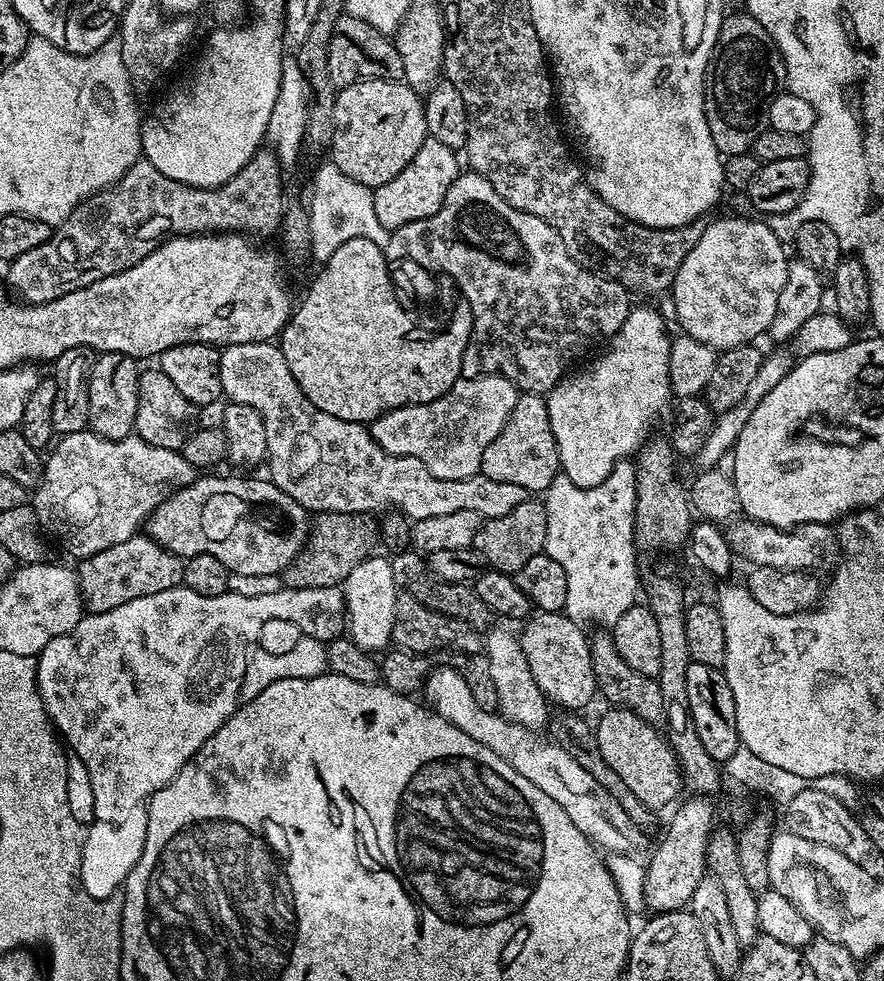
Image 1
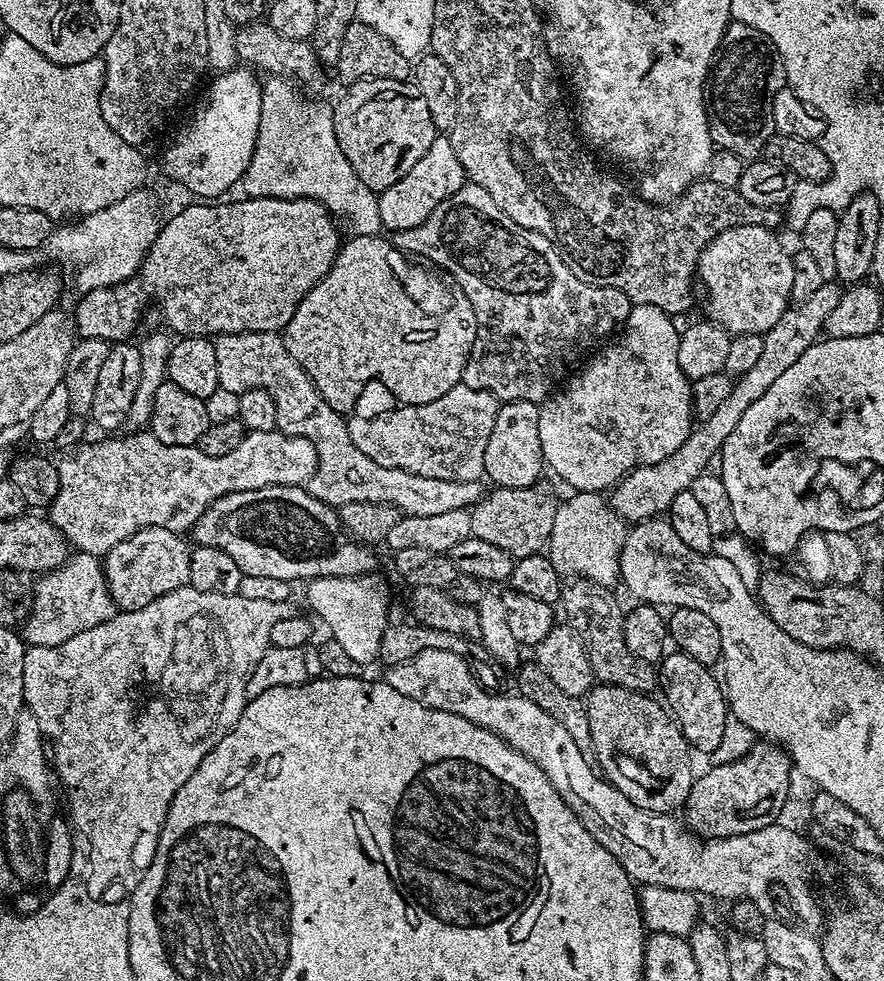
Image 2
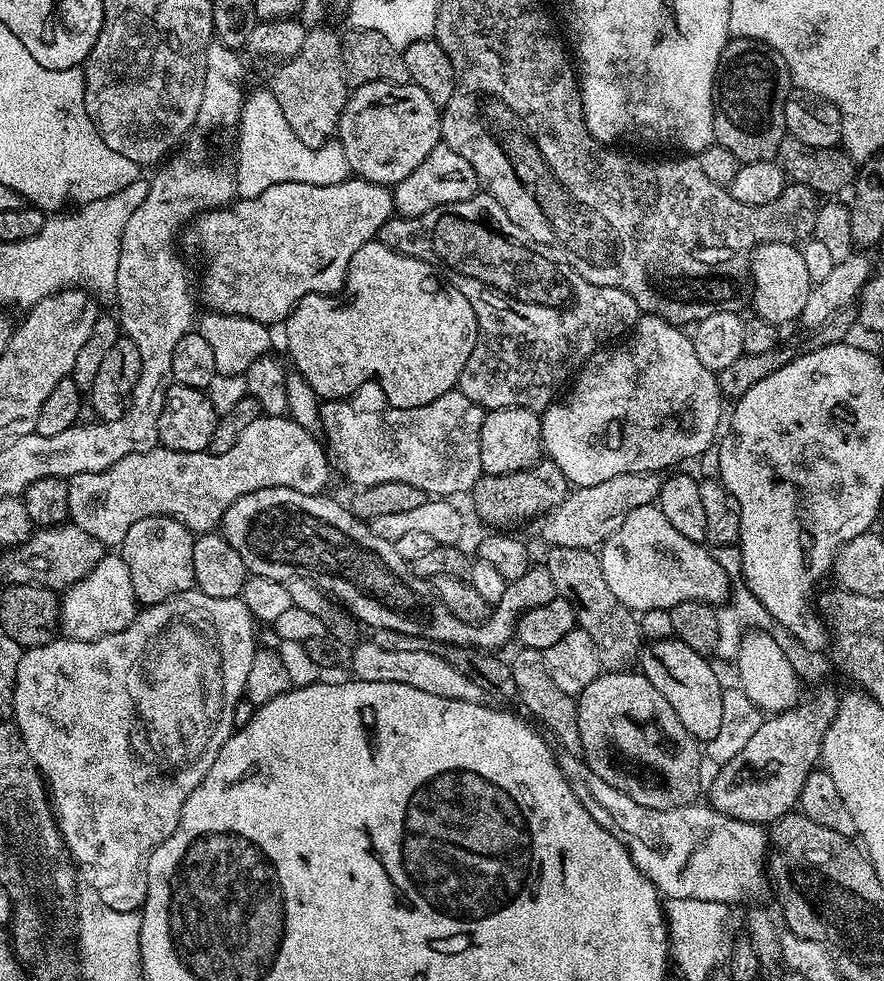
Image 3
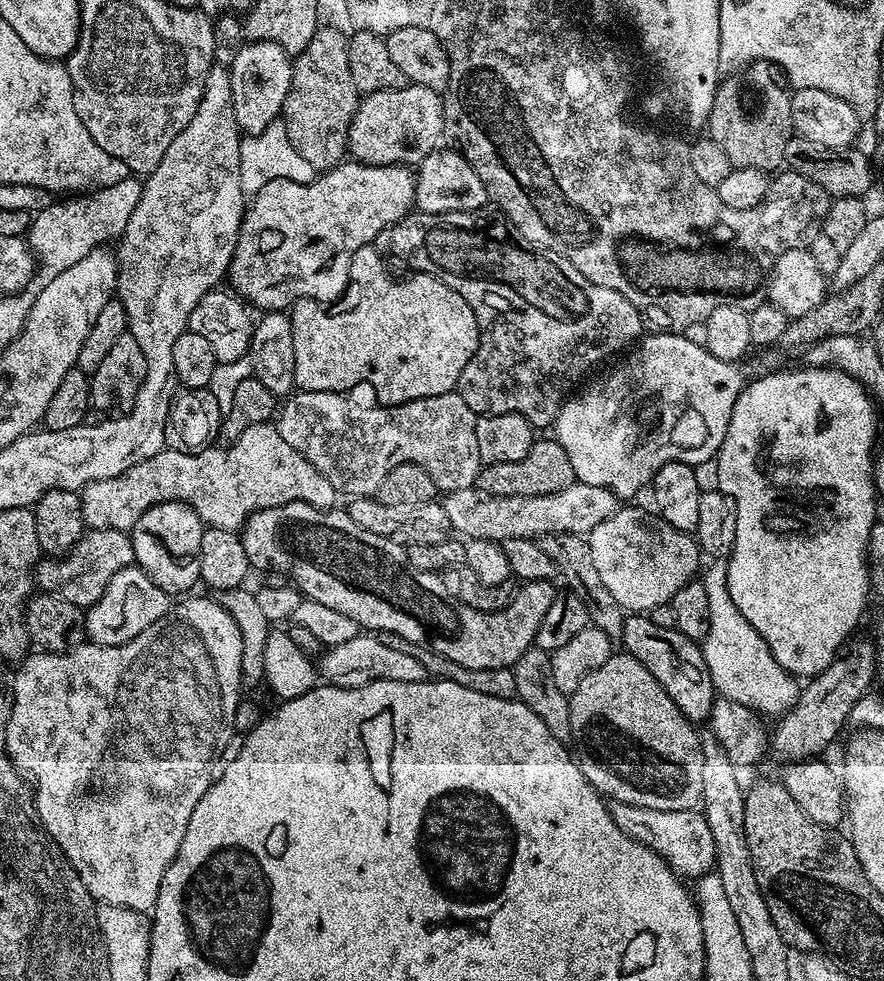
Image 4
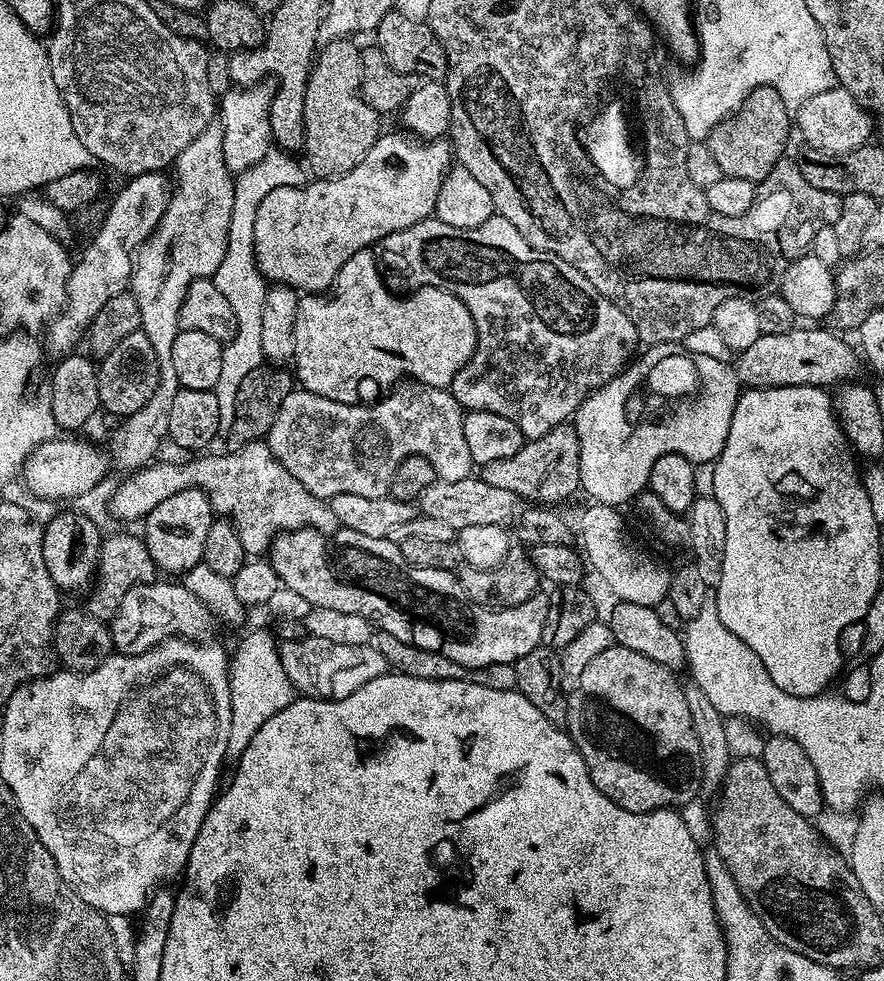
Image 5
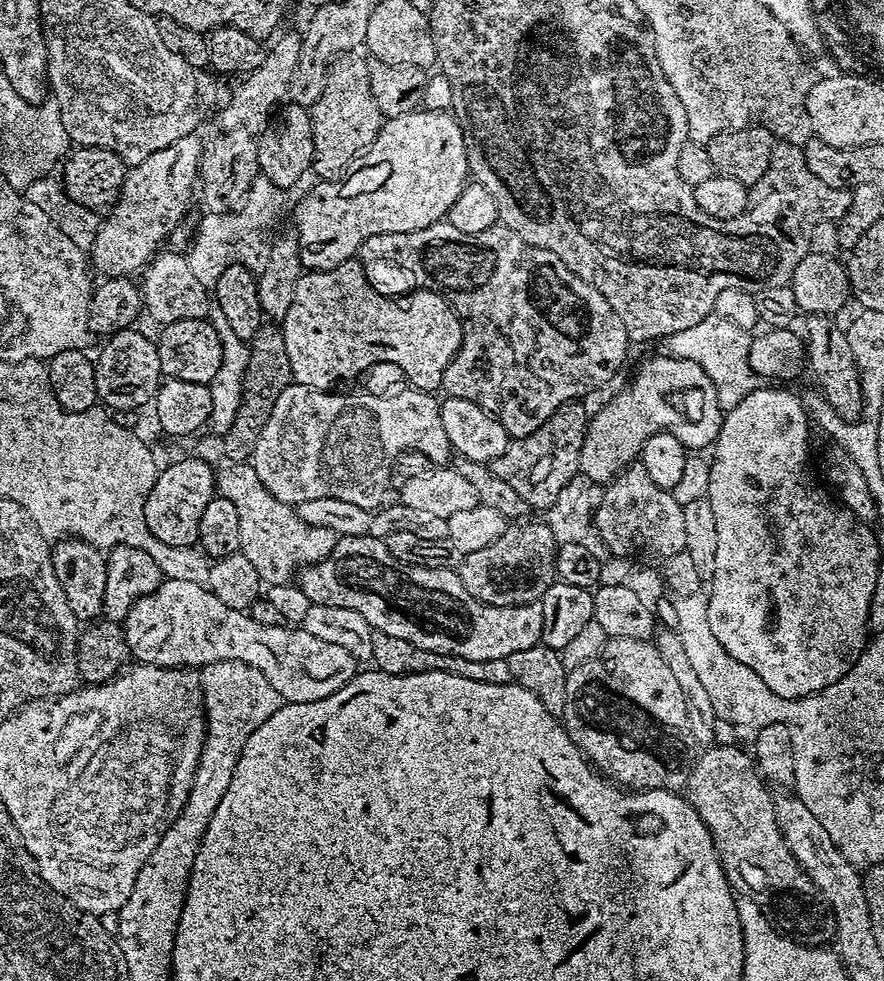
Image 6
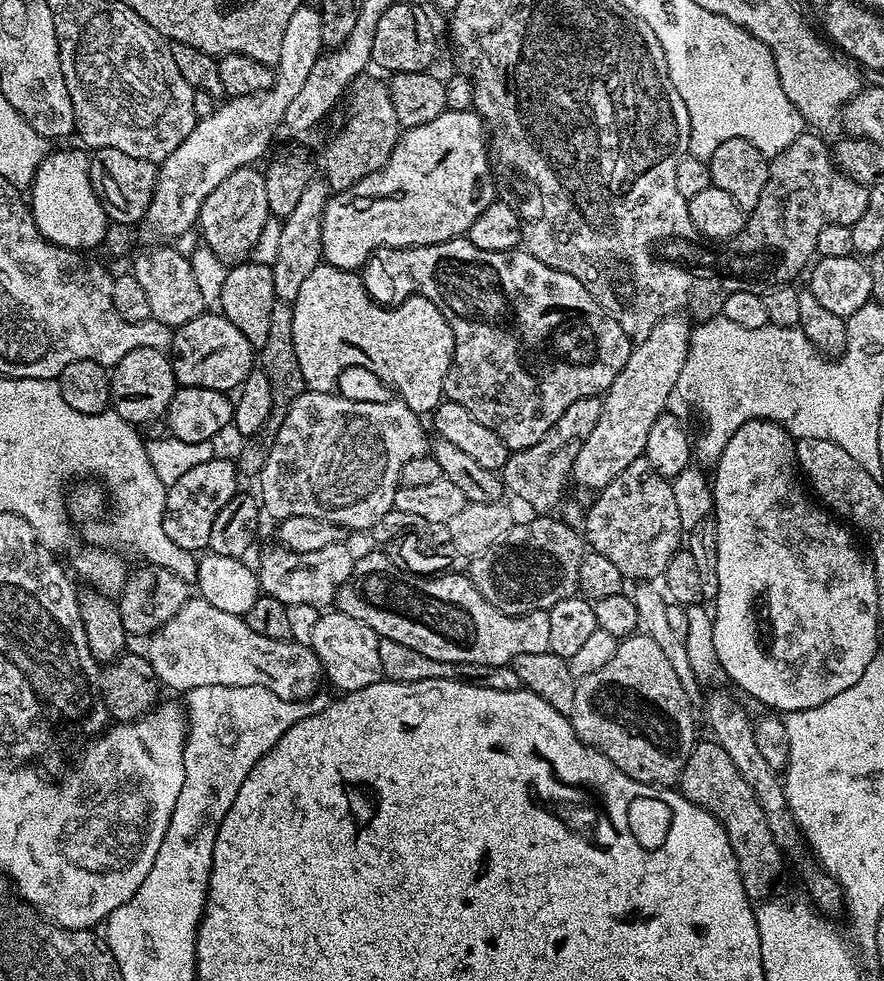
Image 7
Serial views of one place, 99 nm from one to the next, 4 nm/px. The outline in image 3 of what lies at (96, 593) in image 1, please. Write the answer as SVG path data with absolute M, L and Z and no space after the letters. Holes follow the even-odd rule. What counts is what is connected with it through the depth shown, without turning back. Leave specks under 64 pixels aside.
M151 516L134 522L126 534L124 543L119 545L119 555L124 557L126 570L130 570L130 582L134 582L137 601L141 605L157 604L179 592L193 591L194 578L194 534L182 522L169 516Z

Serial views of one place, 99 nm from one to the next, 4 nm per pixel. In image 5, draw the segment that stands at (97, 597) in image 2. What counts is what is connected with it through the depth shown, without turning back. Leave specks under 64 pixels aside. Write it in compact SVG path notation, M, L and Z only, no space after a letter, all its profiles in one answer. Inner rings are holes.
M160 583L136 584L126 590L110 621L112 647L117 653L133 656L177 634L184 638L191 637L203 626L204 620L209 619L202 602L198 602L198 598L194 598L194 594L190 594L183 583Z

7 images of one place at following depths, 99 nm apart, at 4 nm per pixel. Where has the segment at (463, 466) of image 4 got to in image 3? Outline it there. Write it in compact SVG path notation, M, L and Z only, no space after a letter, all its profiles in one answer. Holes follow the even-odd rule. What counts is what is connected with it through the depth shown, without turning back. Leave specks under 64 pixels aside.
M453 390L442 394L442 398L434 398L434 402L426 402L426 406L414 406L413 408L390 408L385 407L384 412L359 412L356 408L351 408L344 400L330 400L320 405L320 428L323 443L330 453L333 461L340 460L340 468L344 471L344 476L350 483L356 484L360 488L373 488L382 482L406 482L410 486L418 486L423 492L428 493L432 498L456 498L459 492L471 493L472 487L480 480L482 475L482 454L480 453L480 439L482 438L482 422L486 415L485 409L478 407L466 394L458 390Z

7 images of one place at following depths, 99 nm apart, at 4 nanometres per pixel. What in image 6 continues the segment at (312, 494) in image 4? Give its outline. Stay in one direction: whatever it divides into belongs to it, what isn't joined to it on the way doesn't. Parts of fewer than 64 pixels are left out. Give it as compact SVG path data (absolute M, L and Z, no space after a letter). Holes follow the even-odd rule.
M232 462L229 468L219 469L216 477L216 487L219 495L225 500L234 502L238 506L238 516L240 518L240 552L258 570L261 581L265 585L291 584L294 577L302 568L310 564L316 564L319 560L327 560L336 549L338 539L336 533L325 528L311 527L307 520L300 515L293 505L283 504L272 489L260 477L259 471L244 462Z

